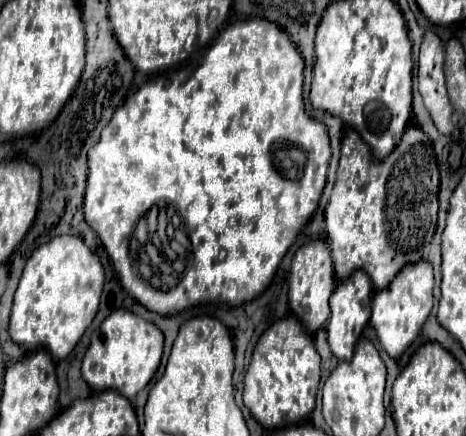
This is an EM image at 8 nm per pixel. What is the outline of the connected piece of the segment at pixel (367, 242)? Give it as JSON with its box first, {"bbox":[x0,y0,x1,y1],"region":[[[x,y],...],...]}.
{"bbox":[324,125,438,289],"region":[[[408,125],[398,147],[386,157],[386,159],[374,159],[372,157],[372,151],[370,147],[358,137],[358,133],[354,129],[348,129],[344,139],[342,139],[342,155],[340,155],[340,165],[338,165],[338,171],[336,171],[336,183],[334,183],[334,191],[332,191],[332,197],[328,201],[328,207],[326,207],[326,213],[324,213],[324,219],[326,219],[326,235],[328,235],[328,243],[330,243],[330,251],[332,251],[332,261],[334,261],[334,269],[336,269],[336,277],[338,279],[346,279],[352,271],[356,269],[362,269],[370,275],[372,283],[376,289],[384,289],[394,277],[396,273],[400,271],[400,267],[404,267],[406,263],[416,263],[420,261],[424,255],[426,255],[426,249],[430,245],[430,239],[436,231],[436,213],[438,213],[438,167],[436,167],[436,155],[434,155],[434,147],[432,147],[432,141],[430,137],[418,127],[418,125]]]}

